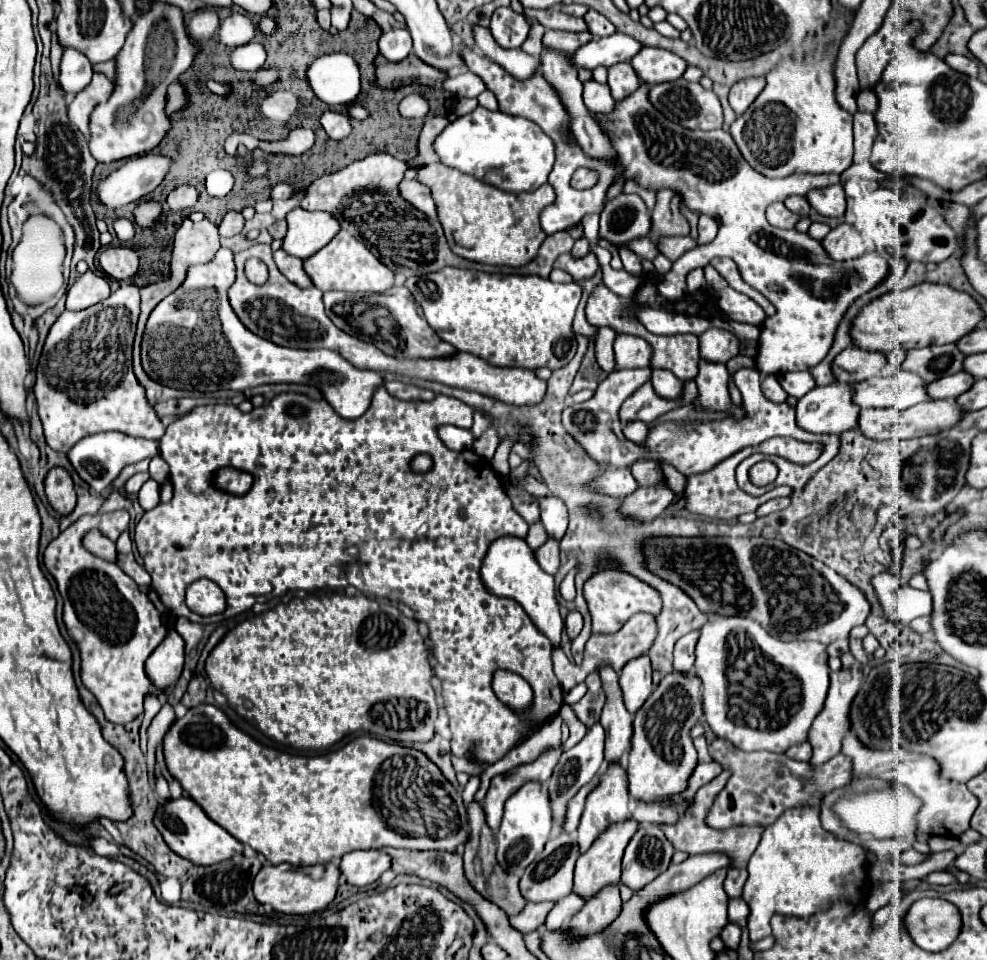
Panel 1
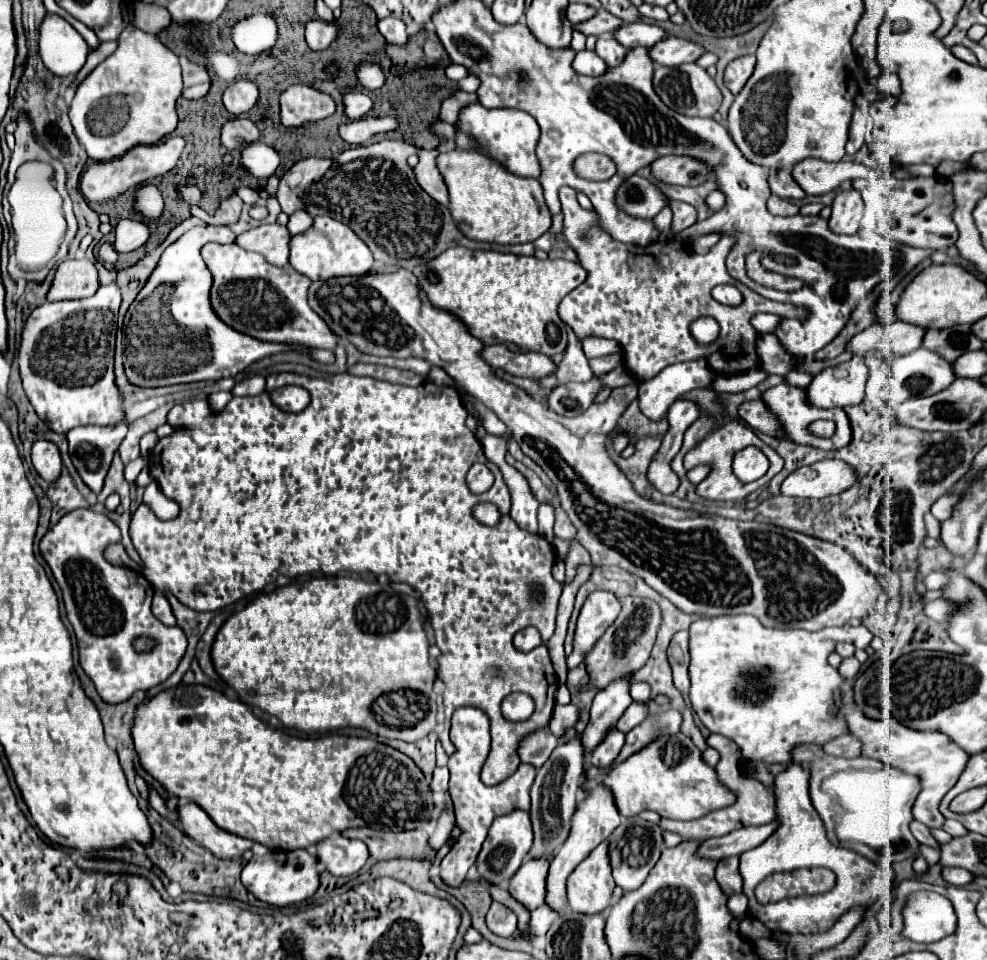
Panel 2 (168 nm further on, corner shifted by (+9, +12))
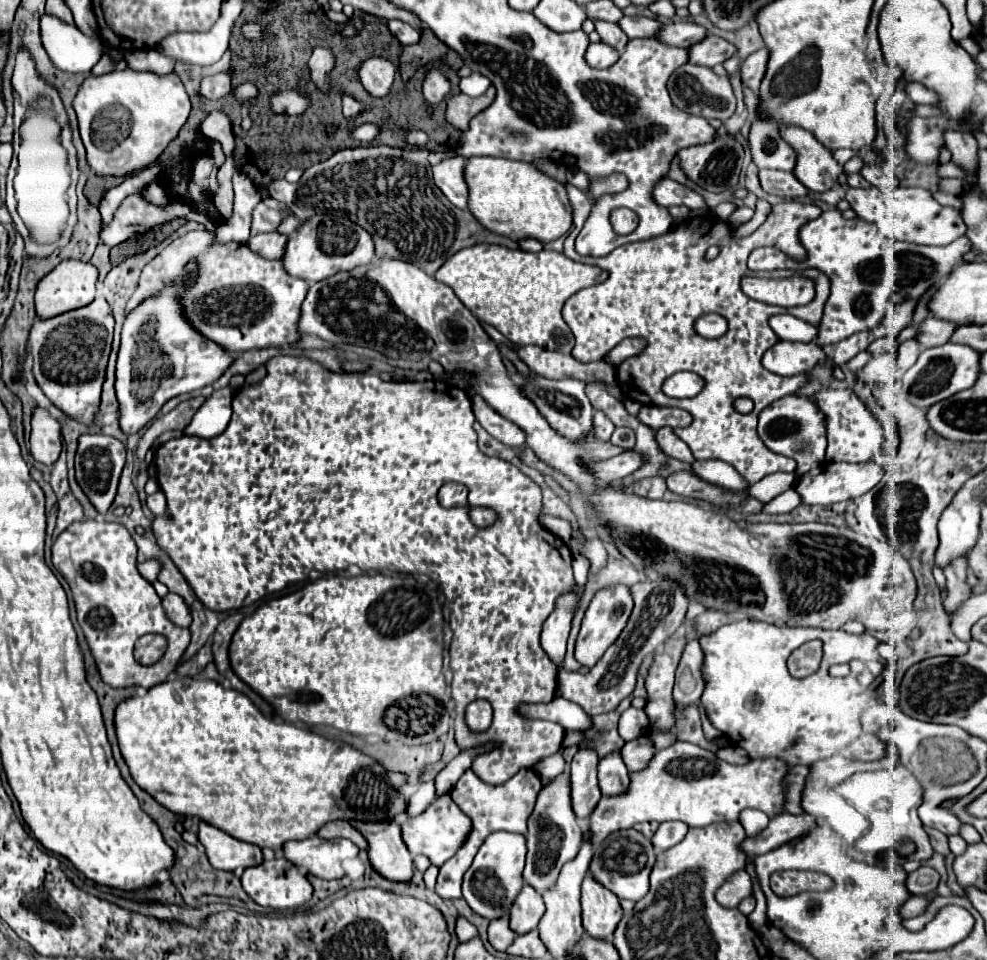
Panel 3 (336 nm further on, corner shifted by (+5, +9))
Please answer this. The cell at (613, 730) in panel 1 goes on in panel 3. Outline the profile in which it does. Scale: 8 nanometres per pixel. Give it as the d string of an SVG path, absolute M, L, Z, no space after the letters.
M611 753L599 761L599 789L601 795L621 795L629 787L629 771L621 753Z

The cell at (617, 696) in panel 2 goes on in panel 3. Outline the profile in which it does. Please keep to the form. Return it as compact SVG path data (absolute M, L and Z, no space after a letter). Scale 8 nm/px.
M579 749L571 761L571 805L577 819L587 819L597 801L601 799L601 791L597 785L597 755L593 749Z

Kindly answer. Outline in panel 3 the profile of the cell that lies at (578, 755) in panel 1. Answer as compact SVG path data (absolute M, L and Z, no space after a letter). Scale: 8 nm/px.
M567 771L555 777L551 785L541 789L537 797L537 805L529 817L529 833L525 839L527 839L527 865L523 871L523 881L533 889L537 889L537 893L545 893L549 891L549 887L555 885L561 867L579 853L583 843L583 831L571 809Z

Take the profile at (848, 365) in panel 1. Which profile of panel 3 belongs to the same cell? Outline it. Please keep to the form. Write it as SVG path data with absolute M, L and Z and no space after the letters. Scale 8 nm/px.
M929 317L921 325L921 331L917 335L917 341L921 343L923 349L943 345L945 341L949 341L949 337L953 335L953 329L957 329L957 327L959 325L955 325L951 321L943 321L943 319L937 319L937 317Z

